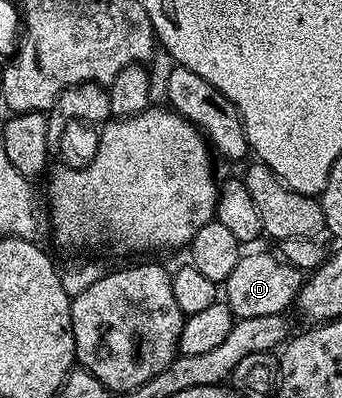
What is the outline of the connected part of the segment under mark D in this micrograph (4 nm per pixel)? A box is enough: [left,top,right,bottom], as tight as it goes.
[223,251,303,320]

